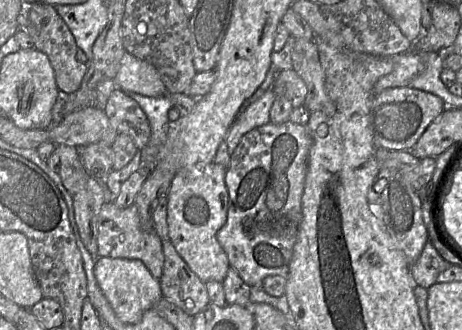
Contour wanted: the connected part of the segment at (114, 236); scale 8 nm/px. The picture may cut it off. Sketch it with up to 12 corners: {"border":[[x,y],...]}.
{"border":[[105,202],[97,258],[140,260],[160,280],[162,240],[135,204]]}

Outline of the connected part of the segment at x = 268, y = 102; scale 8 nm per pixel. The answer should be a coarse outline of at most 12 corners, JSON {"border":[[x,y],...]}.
{"border":[[269,88],[237,116],[225,138],[230,155],[246,133],[270,122]]}

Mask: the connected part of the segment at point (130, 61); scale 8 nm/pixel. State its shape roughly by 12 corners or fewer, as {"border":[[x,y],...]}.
{"border":[[125,52],[114,78],[126,93],[168,92],[156,67]]}

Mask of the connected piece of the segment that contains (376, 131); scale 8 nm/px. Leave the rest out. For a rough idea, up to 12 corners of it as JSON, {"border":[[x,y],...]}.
{"border":[[410,86],[370,103],[376,147],[412,151],[445,111]]}

